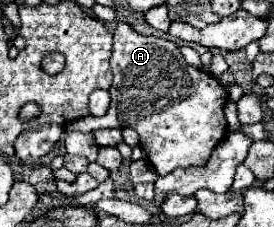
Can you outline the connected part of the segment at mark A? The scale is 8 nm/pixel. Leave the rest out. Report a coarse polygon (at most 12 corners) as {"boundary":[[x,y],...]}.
{"boundary":[[113,34],[111,104],[159,176],[225,140],[227,90],[175,42]]}

